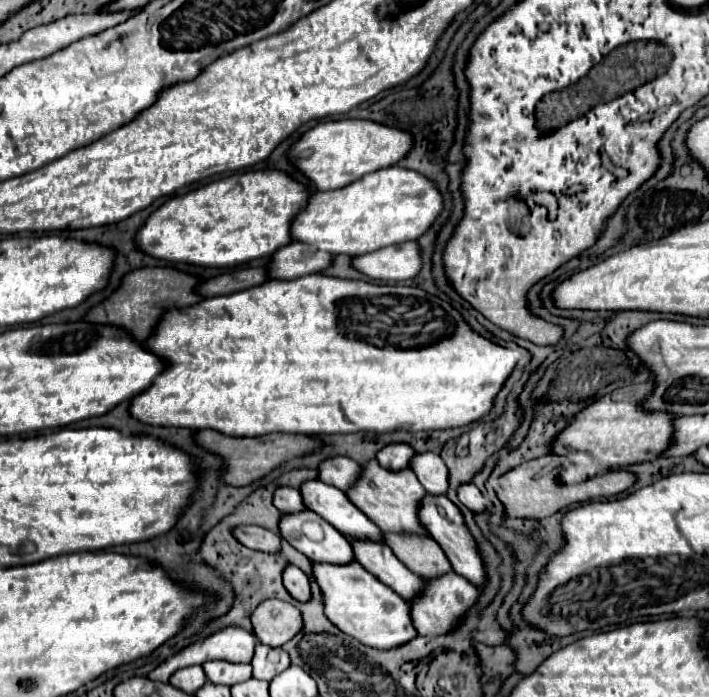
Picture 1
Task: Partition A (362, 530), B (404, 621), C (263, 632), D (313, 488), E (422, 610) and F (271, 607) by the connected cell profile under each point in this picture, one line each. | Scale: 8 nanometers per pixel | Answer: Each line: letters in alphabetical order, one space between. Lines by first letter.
A D
B
C F
E

